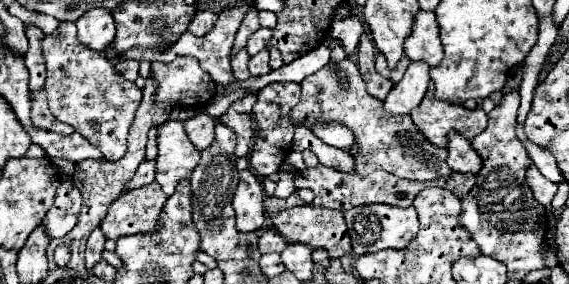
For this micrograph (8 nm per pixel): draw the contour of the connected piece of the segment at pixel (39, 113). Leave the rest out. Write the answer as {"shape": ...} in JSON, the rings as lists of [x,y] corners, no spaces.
{"shape":[[[41,90],[39,94],[35,94],[31,102],[33,102],[33,106],[31,106],[31,120],[33,120],[35,126],[41,128],[41,124],[45,124],[47,128],[61,128],[61,130],[63,130],[63,128],[71,128],[69,124],[59,122],[59,120],[49,112],[47,96],[45,96],[43,90]]]}

